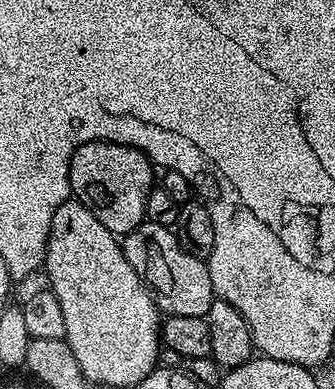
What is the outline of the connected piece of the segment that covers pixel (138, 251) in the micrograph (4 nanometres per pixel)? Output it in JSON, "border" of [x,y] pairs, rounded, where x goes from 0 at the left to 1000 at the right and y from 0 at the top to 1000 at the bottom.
{"border":[[[430,568],[370,607],[361,630],[382,681],[406,692],[487,812],[612,820],[645,766],[618,668],[573,661],[573,650],[552,645],[510,586]]]}

